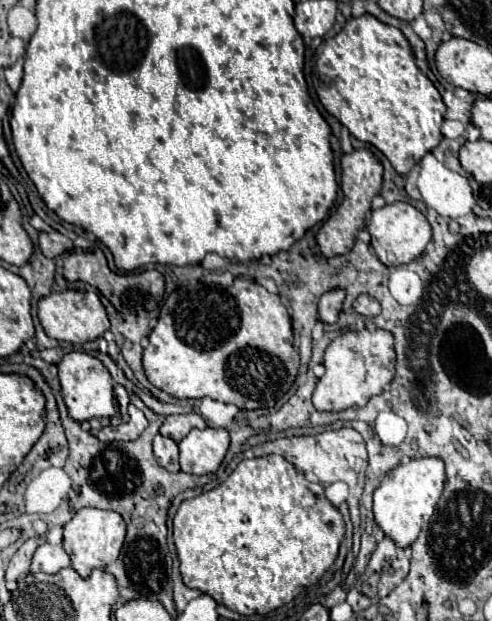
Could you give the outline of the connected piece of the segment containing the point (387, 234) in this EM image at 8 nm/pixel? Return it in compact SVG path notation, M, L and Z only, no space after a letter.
M395 202L373 210L367 220L367 230L371 232L371 246L385 266L401 266L413 262L431 242L431 224L417 208L407 202Z

